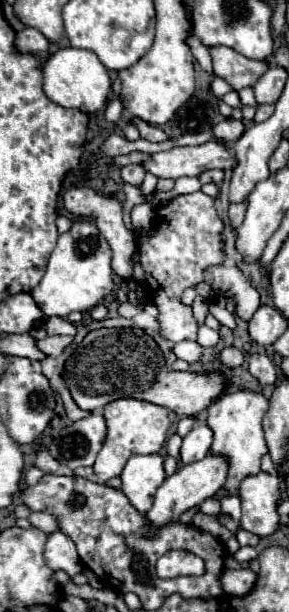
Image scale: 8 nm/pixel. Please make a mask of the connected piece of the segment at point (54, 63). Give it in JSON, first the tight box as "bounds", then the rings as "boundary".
{"bounds":[44,48,110,114],"boundary":[[[62,48],[54,52],[44,64],[44,92],[50,100],[64,108],[76,108],[82,110],[84,114],[92,114],[108,102],[110,76],[92,50]]]}

